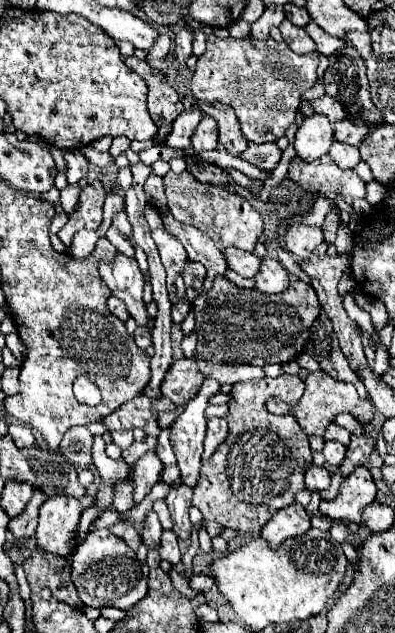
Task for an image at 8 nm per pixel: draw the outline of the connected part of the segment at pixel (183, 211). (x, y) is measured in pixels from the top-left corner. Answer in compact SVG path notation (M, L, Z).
M169 171L163 177L163 181L165 181L167 207L173 213L173 217L177 217L177 221L193 225L203 233L207 233L219 249L239 247L243 251L253 251L257 239L263 233L263 217L245 197L231 193L219 185L199 183L189 171L183 171L181 175Z

